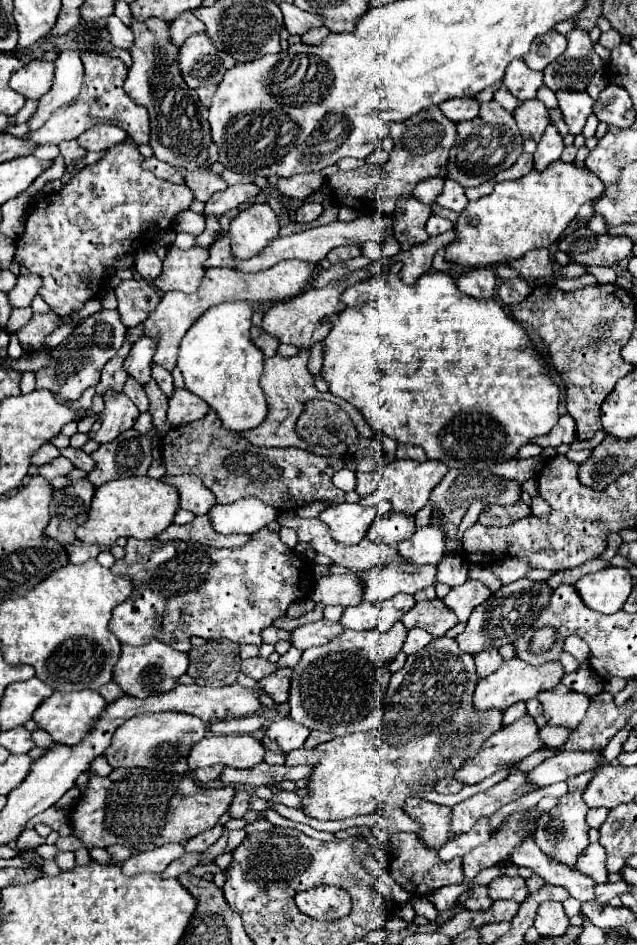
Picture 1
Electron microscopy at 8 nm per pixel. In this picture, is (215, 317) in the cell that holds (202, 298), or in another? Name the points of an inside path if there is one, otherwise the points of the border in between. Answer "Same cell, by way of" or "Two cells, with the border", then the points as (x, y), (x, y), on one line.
Two cells, with the border (175, 365), (178, 346), (182, 338), (184, 338), (192, 324), (204, 312), (224, 302), (246, 301), (253, 305)

